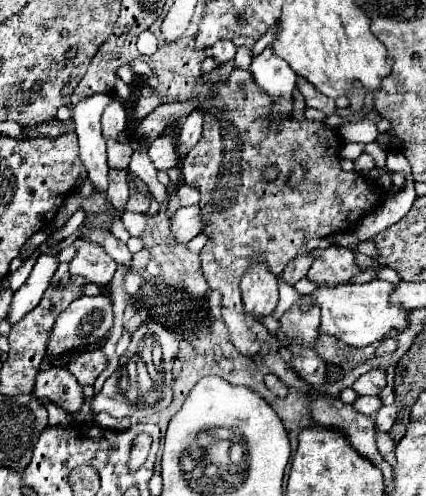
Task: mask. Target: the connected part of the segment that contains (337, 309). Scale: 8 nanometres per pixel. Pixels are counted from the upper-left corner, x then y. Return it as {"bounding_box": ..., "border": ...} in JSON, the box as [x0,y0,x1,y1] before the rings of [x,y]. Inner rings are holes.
{"bounding_box":[273,280,407,346],"border":[[[281,280],[281,292],[279,292],[279,304],[273,310],[273,318],[281,320],[283,312],[291,308],[291,302],[301,302],[301,308],[307,312],[313,306],[321,308],[321,324],[319,334],[331,334],[337,340],[343,340],[351,346],[367,346],[375,340],[383,340],[385,336],[391,336],[391,332],[397,332],[407,326],[407,310],[393,306],[389,302],[389,292],[393,286],[385,280],[373,280],[361,286],[355,284],[343,284],[343,286],[317,286],[311,294],[299,294],[291,284]]]}

